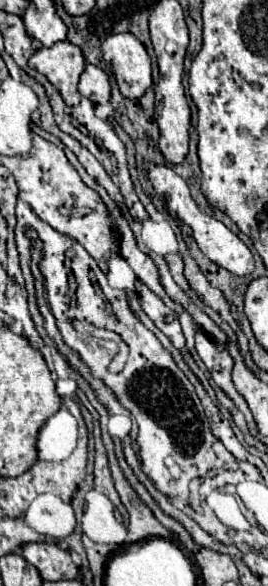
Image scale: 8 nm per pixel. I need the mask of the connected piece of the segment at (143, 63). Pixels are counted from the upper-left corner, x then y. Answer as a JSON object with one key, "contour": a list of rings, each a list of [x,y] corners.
{"contour":[[[131,33],[109,35],[103,45],[103,59],[113,71],[125,99],[141,99],[151,87],[151,59],[143,43]]]}

